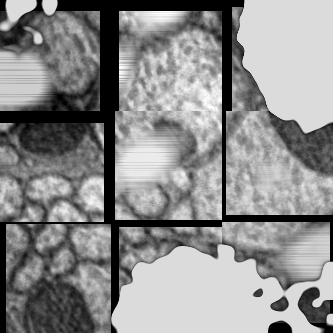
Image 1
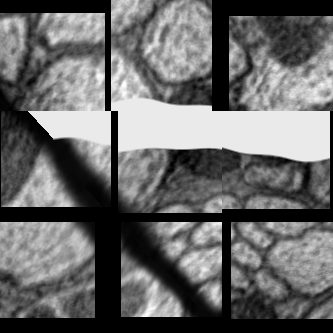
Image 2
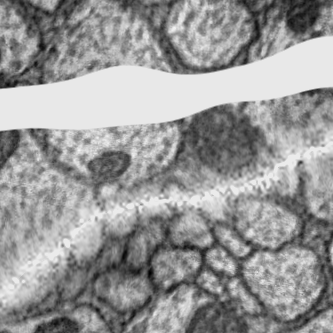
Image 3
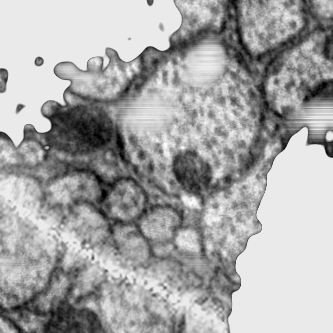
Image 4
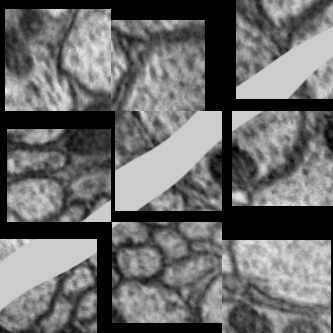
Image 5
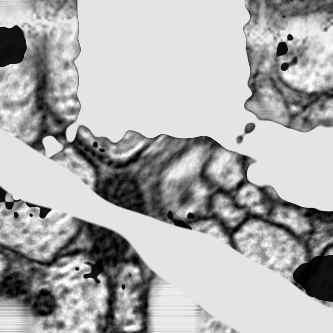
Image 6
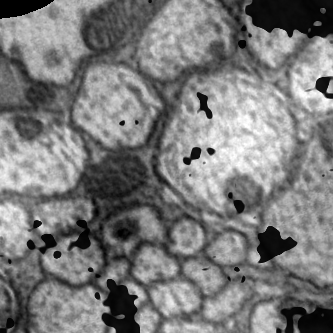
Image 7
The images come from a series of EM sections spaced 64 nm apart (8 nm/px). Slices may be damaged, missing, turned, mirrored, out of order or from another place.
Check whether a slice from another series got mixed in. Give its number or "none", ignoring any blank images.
none

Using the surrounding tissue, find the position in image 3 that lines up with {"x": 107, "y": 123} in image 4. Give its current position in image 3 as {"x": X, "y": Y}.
{"x": 194, "y": 129}

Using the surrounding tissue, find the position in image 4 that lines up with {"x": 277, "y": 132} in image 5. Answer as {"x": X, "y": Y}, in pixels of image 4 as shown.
{"x": 235, "y": 138}

